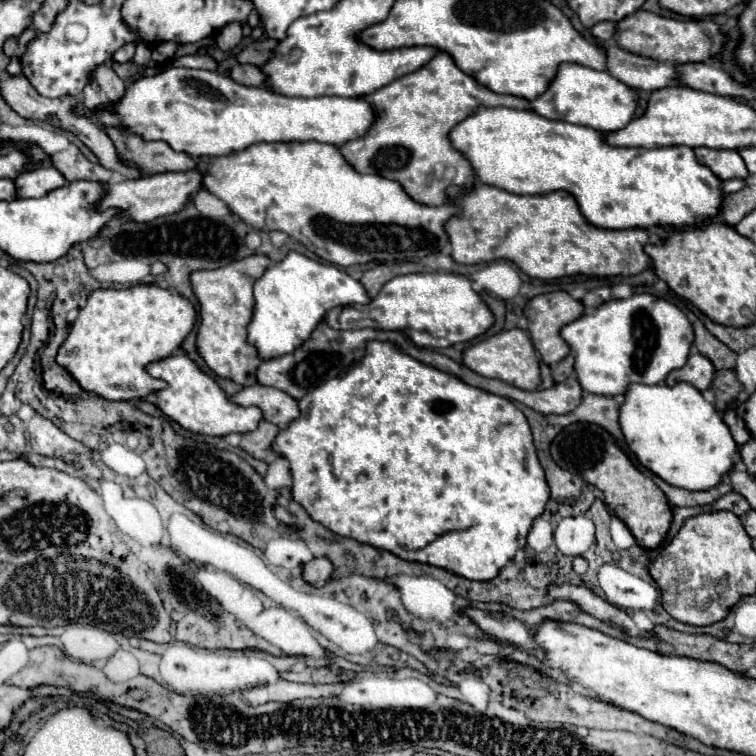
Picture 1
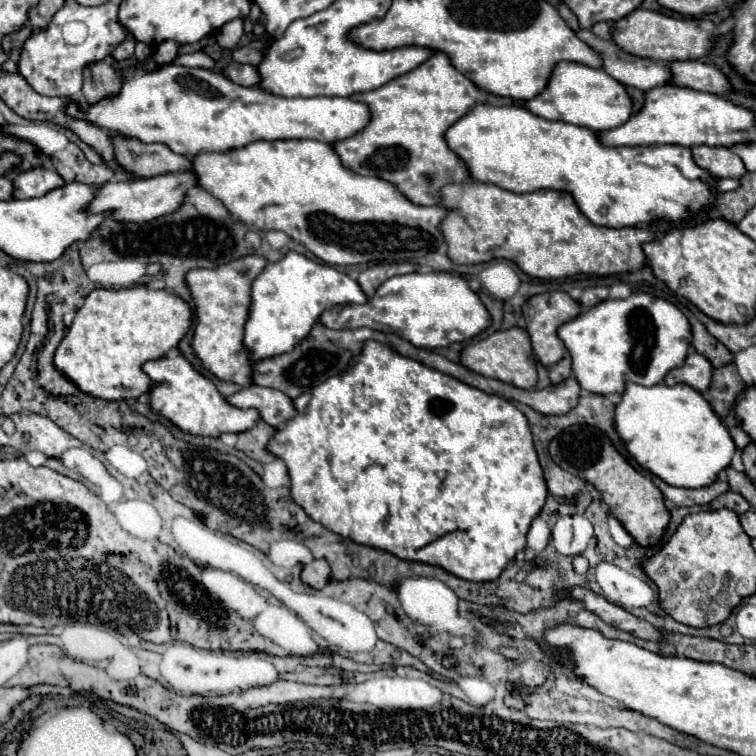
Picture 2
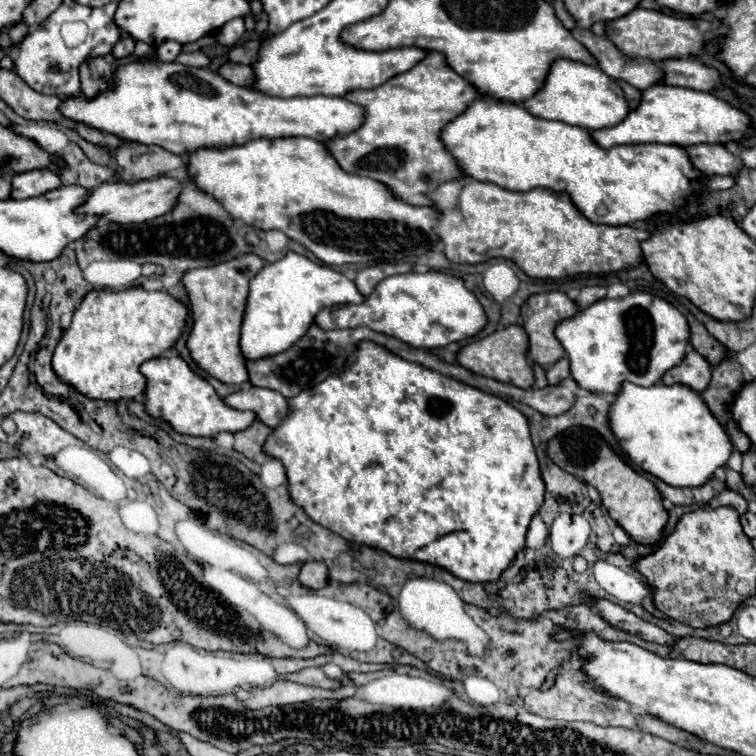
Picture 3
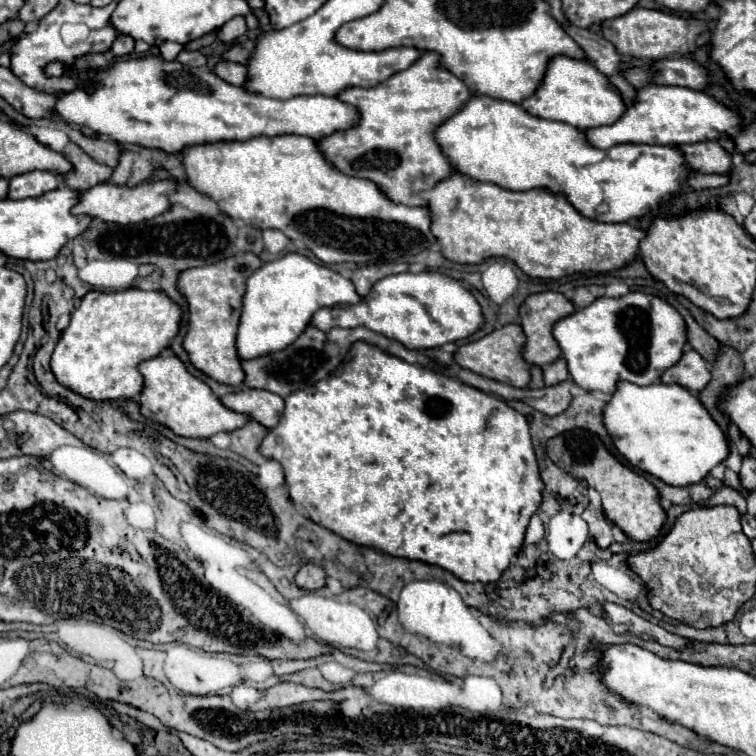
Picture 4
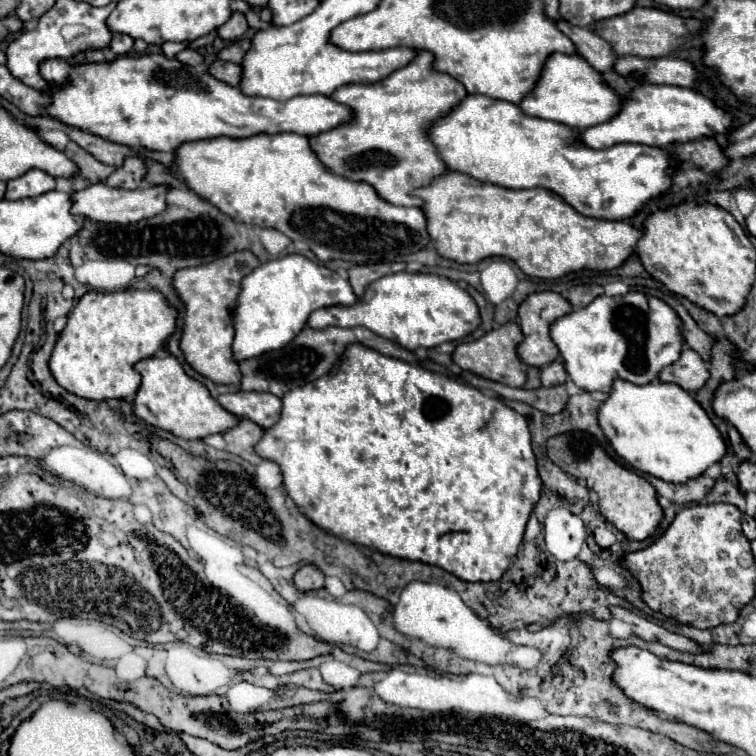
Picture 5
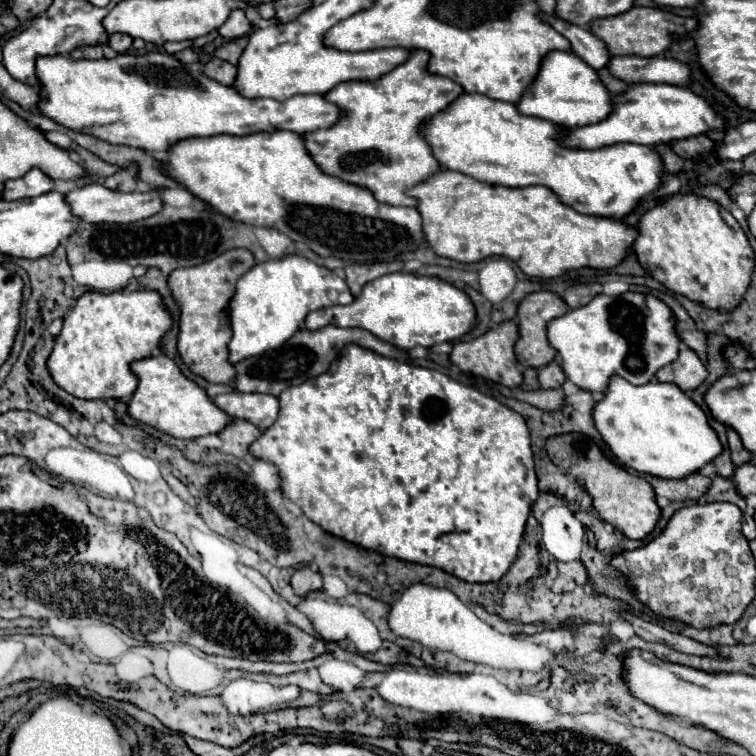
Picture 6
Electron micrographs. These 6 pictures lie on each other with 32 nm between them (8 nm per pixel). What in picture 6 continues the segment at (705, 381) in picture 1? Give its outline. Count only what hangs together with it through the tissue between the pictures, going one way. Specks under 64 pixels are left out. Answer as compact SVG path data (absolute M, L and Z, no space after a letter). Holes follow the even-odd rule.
M682 344L678 360L662 368L656 374L656 378L660 382L672 382L682 390L696 390L708 378L708 370L696 352L690 350L686 344Z

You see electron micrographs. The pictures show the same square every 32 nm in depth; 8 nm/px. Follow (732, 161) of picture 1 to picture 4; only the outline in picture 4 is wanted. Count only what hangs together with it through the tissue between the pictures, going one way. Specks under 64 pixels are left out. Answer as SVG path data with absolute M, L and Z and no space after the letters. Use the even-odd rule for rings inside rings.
M700 142L680 146L688 164L702 174L728 174L732 170L732 154L718 142Z

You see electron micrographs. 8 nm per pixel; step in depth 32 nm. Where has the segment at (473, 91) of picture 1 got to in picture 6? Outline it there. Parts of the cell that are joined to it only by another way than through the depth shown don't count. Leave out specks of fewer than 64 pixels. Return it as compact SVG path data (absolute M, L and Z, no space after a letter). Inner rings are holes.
M412 50L408 62L386 76L374 82L342 82L326 94L344 114L332 128L304 134L310 154L326 174L366 186L380 202L392 206L418 204L406 192L442 170L430 144L422 138L420 126L464 94L464 88L454 80L432 74L428 60L426 50Z

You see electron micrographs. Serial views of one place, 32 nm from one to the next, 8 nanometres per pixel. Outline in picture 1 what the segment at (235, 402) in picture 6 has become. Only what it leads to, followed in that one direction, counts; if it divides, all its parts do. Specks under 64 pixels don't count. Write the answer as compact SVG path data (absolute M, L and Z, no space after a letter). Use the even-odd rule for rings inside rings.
M262 384L248 386L236 396L232 396L232 400L240 406L258 406L264 412L264 420L280 424L280 428L286 428L292 420L300 416L298 402L286 392L272 386L262 386Z

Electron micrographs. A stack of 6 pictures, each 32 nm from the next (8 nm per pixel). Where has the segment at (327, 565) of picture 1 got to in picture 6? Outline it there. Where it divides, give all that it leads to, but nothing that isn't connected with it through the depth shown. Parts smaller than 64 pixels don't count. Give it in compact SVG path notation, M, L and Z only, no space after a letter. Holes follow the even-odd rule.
M302 566L292 576L292 588L298 596L306 596L310 592L318 592L322 588L322 574L312 566Z

